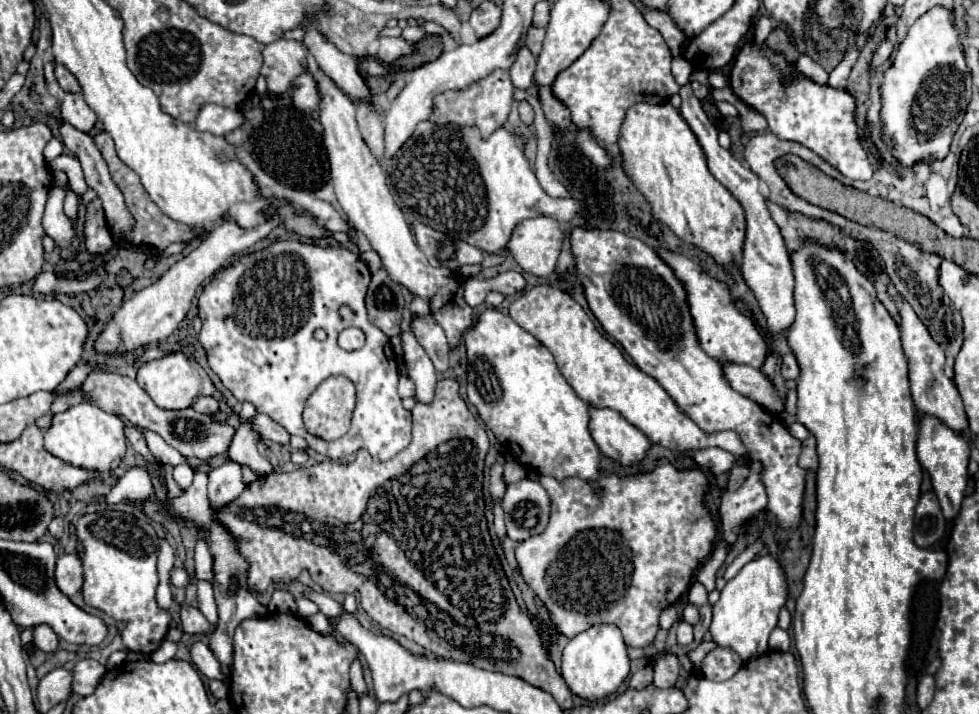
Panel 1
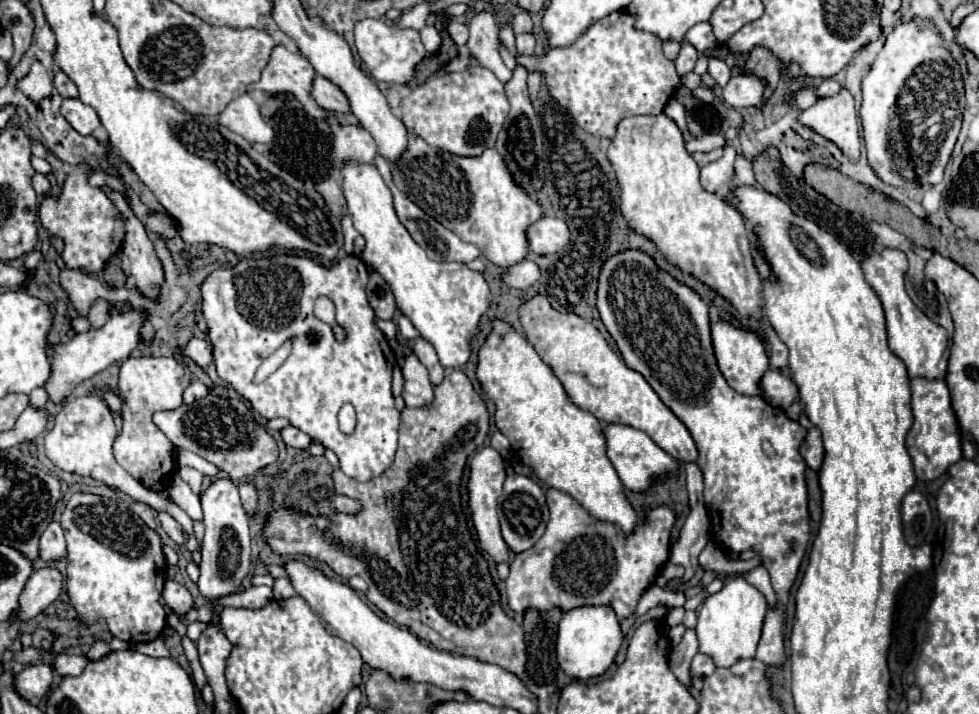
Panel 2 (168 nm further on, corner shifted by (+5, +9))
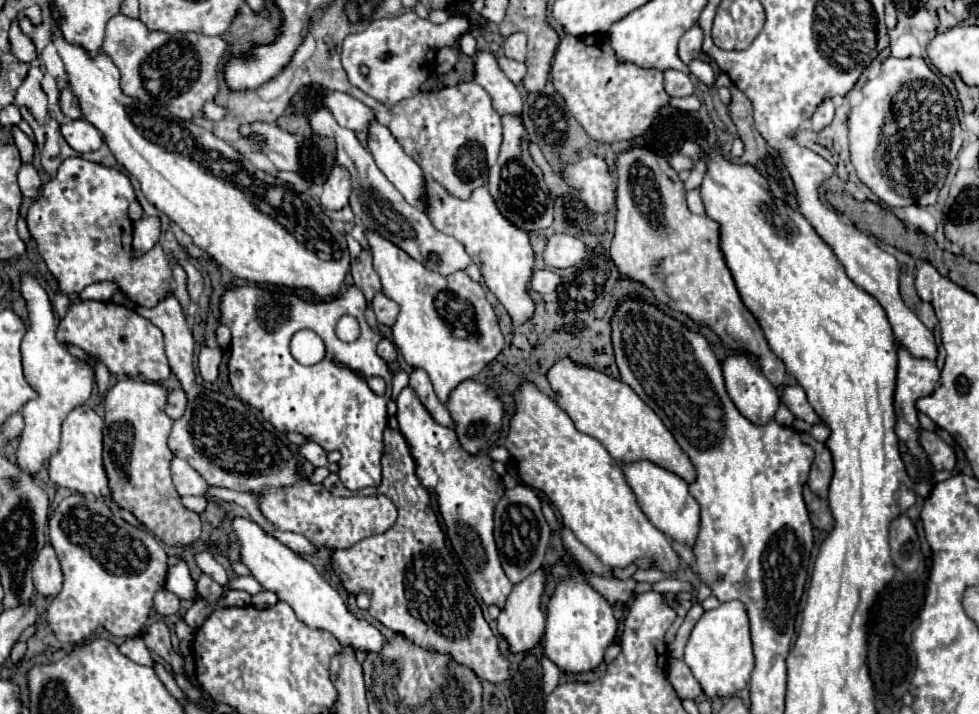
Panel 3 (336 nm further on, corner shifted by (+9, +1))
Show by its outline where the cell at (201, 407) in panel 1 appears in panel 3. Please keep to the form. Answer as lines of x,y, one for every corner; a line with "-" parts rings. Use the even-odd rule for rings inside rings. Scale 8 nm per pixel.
183,389
171,391
169,399
167,399
167,415
171,419
179,419
185,413
185,407
187,407
187,395
185,395
185,391

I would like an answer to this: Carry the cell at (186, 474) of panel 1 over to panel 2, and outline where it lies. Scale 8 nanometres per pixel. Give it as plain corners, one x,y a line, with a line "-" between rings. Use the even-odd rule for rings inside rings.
175,473
175,477
171,477
171,483
169,483
169,497
175,505
179,505
193,521
199,521
203,517
201,513
201,503
199,503
199,495
195,495
191,491
191,487

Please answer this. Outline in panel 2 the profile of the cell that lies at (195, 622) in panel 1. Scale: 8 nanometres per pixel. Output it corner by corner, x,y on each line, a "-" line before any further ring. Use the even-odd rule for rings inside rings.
171,579
165,581
163,599
165,599
165,603
167,603
175,613
179,613
179,615
187,613
187,611
193,607
193,597
191,597
191,593
189,593
183,585
179,585
177,581
171,581

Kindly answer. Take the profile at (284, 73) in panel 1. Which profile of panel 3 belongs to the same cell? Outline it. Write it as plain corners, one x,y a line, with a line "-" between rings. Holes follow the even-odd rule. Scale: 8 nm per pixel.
319,103
309,105
307,119
309,119
309,125
311,125
314,134
335,139
335,143
337,143
337,161
339,161
339,165
343,165
351,171
353,191
351,191
351,197
349,197
349,205
353,207
353,213
357,215
357,219
365,227
371,227
371,229
379,231
385,239
391,239
397,247
401,247
415,261
423,263
431,271
439,271
441,275
451,275
455,271
465,269
471,263
469,253
465,251
465,247
457,239
437,231
423,211
409,205
405,201
405,197
399,195
399,191
379,171
379,167
373,161
373,155
359,143
359,139
355,137
353,131
337,125
333,115

